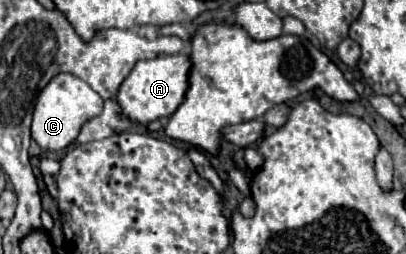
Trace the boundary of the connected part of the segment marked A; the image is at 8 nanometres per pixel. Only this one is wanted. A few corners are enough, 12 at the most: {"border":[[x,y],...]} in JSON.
{"border":[[185,53],[139,61],[115,95],[123,117],[147,125],[185,97]]}

